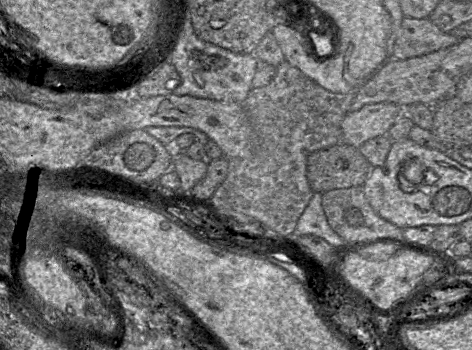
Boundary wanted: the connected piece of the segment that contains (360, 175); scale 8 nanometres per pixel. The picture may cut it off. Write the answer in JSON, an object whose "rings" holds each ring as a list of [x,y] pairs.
{"rings":[[[341,142],[310,154],[306,177],[313,192],[325,193],[363,186],[371,168],[359,148]]]}

